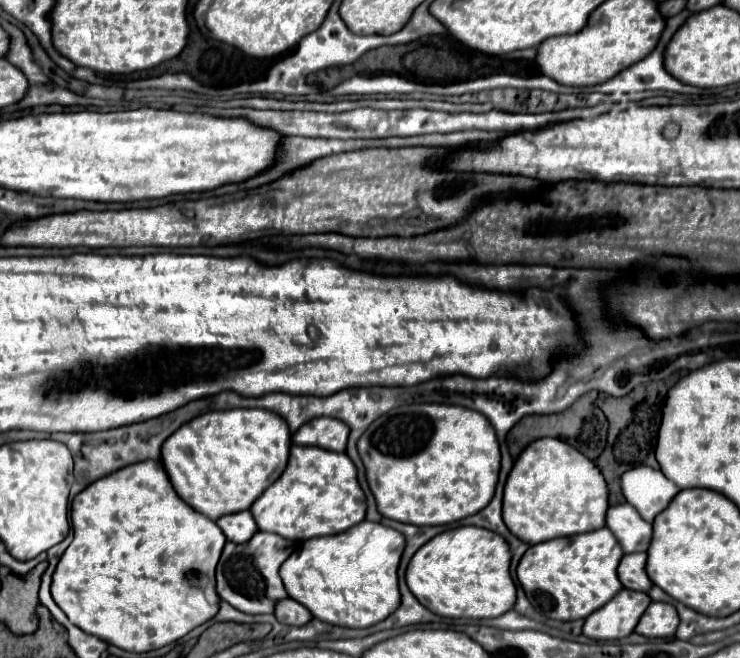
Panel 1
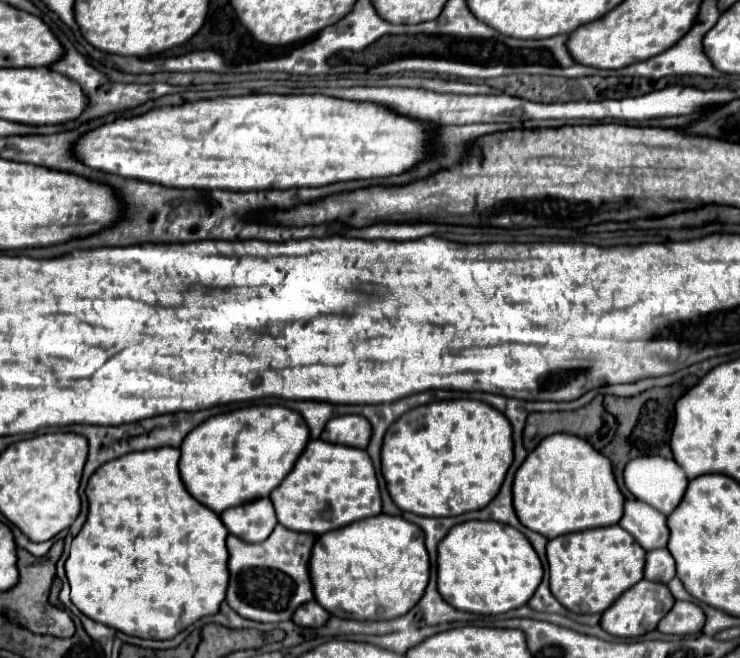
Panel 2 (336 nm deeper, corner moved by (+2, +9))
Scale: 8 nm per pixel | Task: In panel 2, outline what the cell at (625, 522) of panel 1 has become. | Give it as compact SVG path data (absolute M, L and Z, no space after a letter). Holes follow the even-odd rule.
M628 500L624 504L624 516L618 524L626 528L644 550L666 548L668 544L670 532L666 526L666 516L646 502Z

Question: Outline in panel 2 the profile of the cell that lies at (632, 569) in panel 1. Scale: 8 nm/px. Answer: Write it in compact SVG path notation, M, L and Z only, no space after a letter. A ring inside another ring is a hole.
M666 548L650 550L646 554L644 578L652 582L662 582L662 584L668 584L674 578L674 558Z

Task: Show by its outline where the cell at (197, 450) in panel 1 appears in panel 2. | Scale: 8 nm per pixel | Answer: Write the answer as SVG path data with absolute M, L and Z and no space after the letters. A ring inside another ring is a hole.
M260 406L260 408L252 408L252 410L240 408L240 410L234 410L228 414L212 416L206 422L202 422L200 426L196 426L182 442L180 476L182 476L188 492L198 502L208 506L216 514L220 514L226 508L270 496L270 492L276 486L280 486L280 482L286 478L286 474L296 464L298 456L302 454L302 450L308 444L308 438L310 438L310 430L306 428L306 422L302 420L302 416L298 416L298 412L282 408L282 406Z

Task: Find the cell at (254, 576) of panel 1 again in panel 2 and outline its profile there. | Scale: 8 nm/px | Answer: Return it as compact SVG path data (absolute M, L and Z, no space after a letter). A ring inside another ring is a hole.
M278 524L274 532L260 544L250 544L238 536L228 536L230 552L230 586L226 592L226 602L240 616L256 622L284 622L290 620L300 604L314 600L308 562L312 546L318 536L302 534Z

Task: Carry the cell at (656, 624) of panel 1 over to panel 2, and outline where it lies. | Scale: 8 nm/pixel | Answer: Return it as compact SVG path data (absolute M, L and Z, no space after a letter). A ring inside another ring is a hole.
M676 602L674 608L662 618L658 630L664 634L698 634L704 626L704 612L694 602Z

